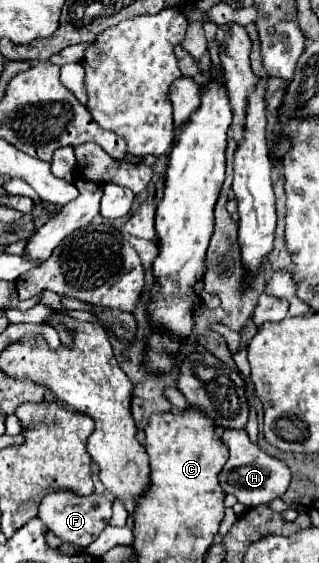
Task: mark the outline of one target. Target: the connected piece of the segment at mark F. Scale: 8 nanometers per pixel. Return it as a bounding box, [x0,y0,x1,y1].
[38,491,112,547]

